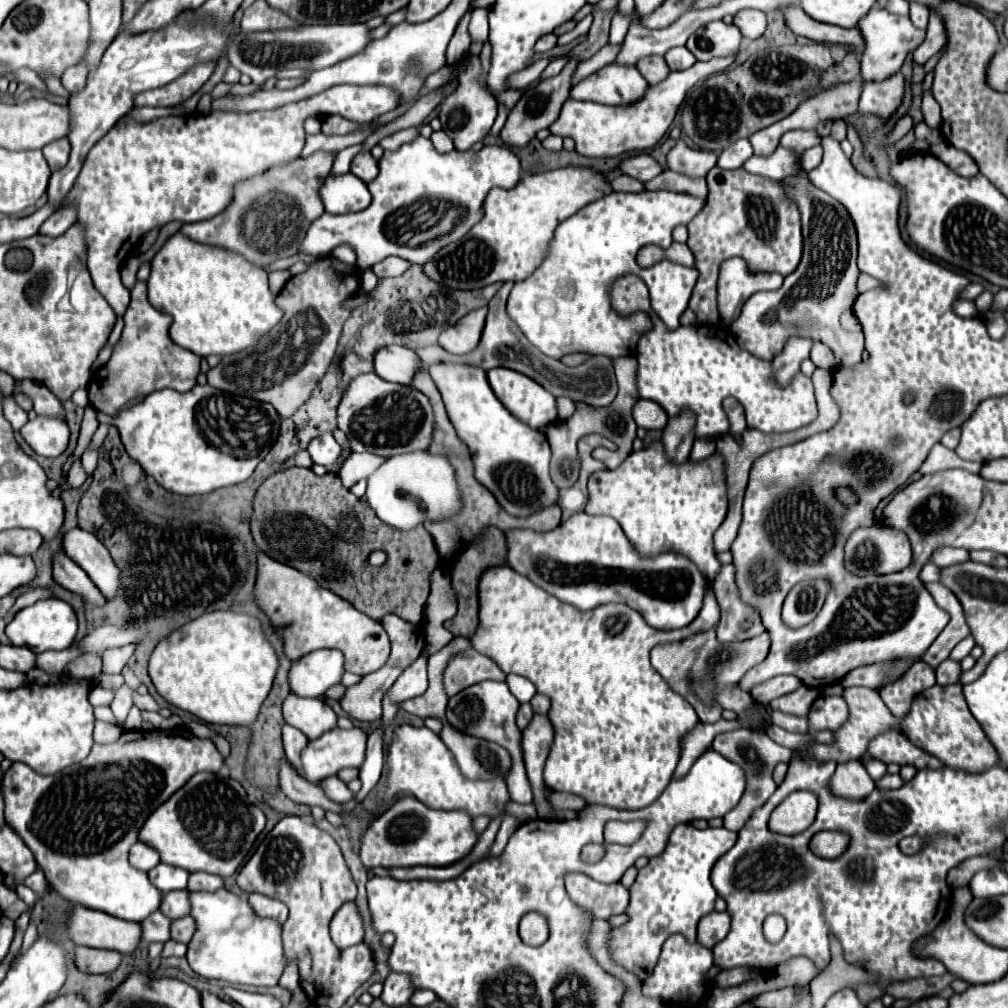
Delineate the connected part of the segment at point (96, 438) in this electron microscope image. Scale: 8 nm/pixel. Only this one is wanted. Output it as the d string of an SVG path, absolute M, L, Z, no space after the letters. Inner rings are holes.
M100 424L97 431L93 435L93 438L87 449L97 449L98 450L102 446L108 434L109 428L110 428L110 425L108 424Z

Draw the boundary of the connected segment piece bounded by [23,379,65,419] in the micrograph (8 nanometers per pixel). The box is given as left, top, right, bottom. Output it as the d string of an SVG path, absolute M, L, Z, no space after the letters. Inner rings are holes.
M25 379L25 381L23 381L23 393L33 399L37 415L43 415L43 417L61 417L61 419L65 419L65 409L63 409L63 405L61 405L61 401L59 401L43 383Z

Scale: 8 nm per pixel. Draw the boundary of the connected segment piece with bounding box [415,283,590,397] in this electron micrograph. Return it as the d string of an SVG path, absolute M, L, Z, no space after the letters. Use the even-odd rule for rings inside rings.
M503 283L503 287L497 291L497 295L489 301L489 313L487 313L487 323L485 323L485 329L483 329L483 335L481 335L481 341L479 345L473 349L473 353L465 355L465 357L455 357L455 355L449 355L445 349L441 349L439 345L435 347L421 347L421 349L415 349L415 353L419 355L419 359L425 363L425 365L431 365L431 363L439 363L439 361L453 361L453 363L473 363L473 365L483 365L485 371L493 369L493 367L507 367L507 369L513 369L513 371L519 371L527 377L531 377L533 381L537 381L541 387L545 387L551 395L555 397L567 397L567 379L581 379L581 371L577 371L577 366L585 362L590 355L584 353L574 353L563 357L561 361L567 365L563 365L561 361L557 359L551 359L547 355L543 355L537 347L533 347L525 335L519 331L519 327L513 323L513 319L507 315L505 311L505 303L507 303L507 293L509 293L509 283Z

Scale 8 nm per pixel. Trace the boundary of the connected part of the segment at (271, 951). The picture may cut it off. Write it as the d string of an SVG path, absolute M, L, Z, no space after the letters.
M227 889L213 893L191 893L191 917L197 923L197 935L189 941L187 961L191 969L205 979L221 979L229 983L273 987L283 969L281 927L273 919L261 919L253 913L245 895L235 895Z

